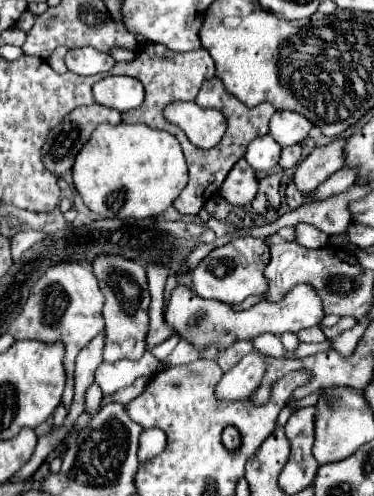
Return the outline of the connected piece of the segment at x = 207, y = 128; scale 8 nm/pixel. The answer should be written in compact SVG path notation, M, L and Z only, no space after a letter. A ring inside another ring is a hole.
M193 101L171 103L163 109L163 115L173 125L177 125L187 135L187 139L199 149L215 147L227 129L225 117L221 111L201 109Z

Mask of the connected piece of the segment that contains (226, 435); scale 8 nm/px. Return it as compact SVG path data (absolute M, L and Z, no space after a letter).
M227 427L223 431L223 445L229 449L229 451L237 451L237 447L241 445L241 435L235 427Z

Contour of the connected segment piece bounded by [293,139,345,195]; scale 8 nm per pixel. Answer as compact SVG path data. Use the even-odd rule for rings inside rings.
M335 139L327 147L317 147L307 159L303 159L293 175L293 183L299 193L307 195L311 193L317 185L327 181L335 171L343 167L343 141L345 139Z

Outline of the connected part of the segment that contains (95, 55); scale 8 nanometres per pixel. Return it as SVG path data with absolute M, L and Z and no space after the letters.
M81 47L81 49L71 49L65 55L65 65L69 71L77 75L97 75L109 71L115 61L111 55L101 53L93 47Z

